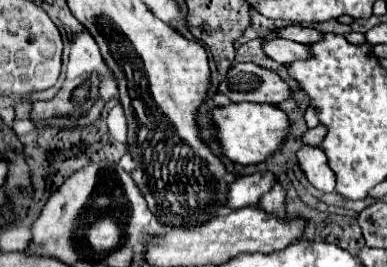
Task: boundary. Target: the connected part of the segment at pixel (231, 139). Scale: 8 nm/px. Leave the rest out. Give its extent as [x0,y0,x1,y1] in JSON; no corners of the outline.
[212,102,290,164]

